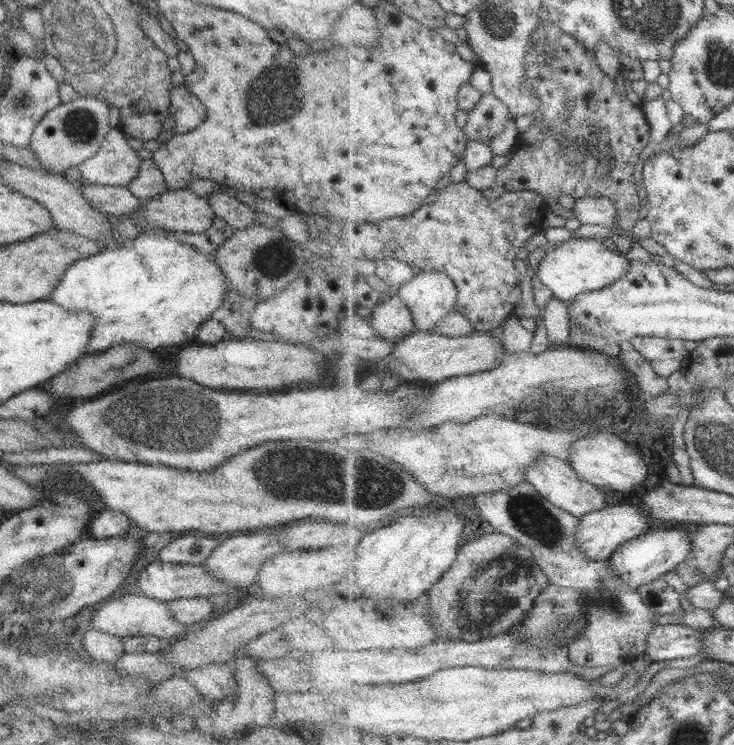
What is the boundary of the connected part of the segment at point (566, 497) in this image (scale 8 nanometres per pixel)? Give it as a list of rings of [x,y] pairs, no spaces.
[[[545,454],[525,471],[525,480],[533,485],[549,502],[557,505],[573,516],[580,519],[589,512],[598,511],[607,507],[607,496],[601,492],[597,485],[589,484],[577,474],[571,465],[556,456]]]

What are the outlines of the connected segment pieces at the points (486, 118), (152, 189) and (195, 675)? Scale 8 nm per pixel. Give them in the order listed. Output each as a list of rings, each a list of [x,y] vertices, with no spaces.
[[[492,92],[482,95],[478,107],[469,114],[463,127],[470,141],[491,144],[505,130],[509,109]]]
[[[152,159],[139,161],[137,176],[125,187],[140,200],[150,199],[167,190],[164,178]]]
[[[209,663],[179,672],[181,678],[192,684],[198,694],[220,701],[236,695],[236,680],[229,663]]]

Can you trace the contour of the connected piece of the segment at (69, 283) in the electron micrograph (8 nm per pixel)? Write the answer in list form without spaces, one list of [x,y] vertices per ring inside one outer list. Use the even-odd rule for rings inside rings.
[[[140,232],[135,238],[124,241],[120,247],[103,248],[93,256],[71,263],[47,300],[63,306],[65,310],[89,310],[93,314],[95,324],[91,342],[87,345],[89,354],[107,350],[113,344],[119,346],[121,342],[133,342],[135,346],[156,350],[194,340],[198,329],[204,321],[211,319],[211,313],[221,306],[227,290],[232,287],[212,255],[201,254],[175,235]]]

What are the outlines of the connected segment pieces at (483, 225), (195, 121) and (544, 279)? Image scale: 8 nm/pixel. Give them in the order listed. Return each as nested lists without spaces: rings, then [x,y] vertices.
[[[467,180],[450,181],[435,194],[432,201],[425,203],[413,214],[388,218],[370,227],[361,238],[357,247],[363,254],[389,255],[407,264],[414,264],[421,270],[446,272],[457,285],[458,301],[456,310],[468,319],[477,331],[493,331],[505,323],[513,312],[519,298],[519,276],[515,268],[517,250],[525,246],[525,242],[541,231],[542,217],[546,208],[545,198],[535,191],[507,192],[499,199],[489,199],[483,196],[480,189],[473,188]]]
[[[184,85],[171,86],[168,90],[170,105],[168,116],[173,119],[174,133],[184,134],[197,128],[205,120],[206,108]]]
[[[599,238],[569,239],[546,254],[538,264],[537,277],[553,296],[569,302],[584,292],[593,292],[608,287],[619,280],[631,268],[631,260],[610,250]]]

